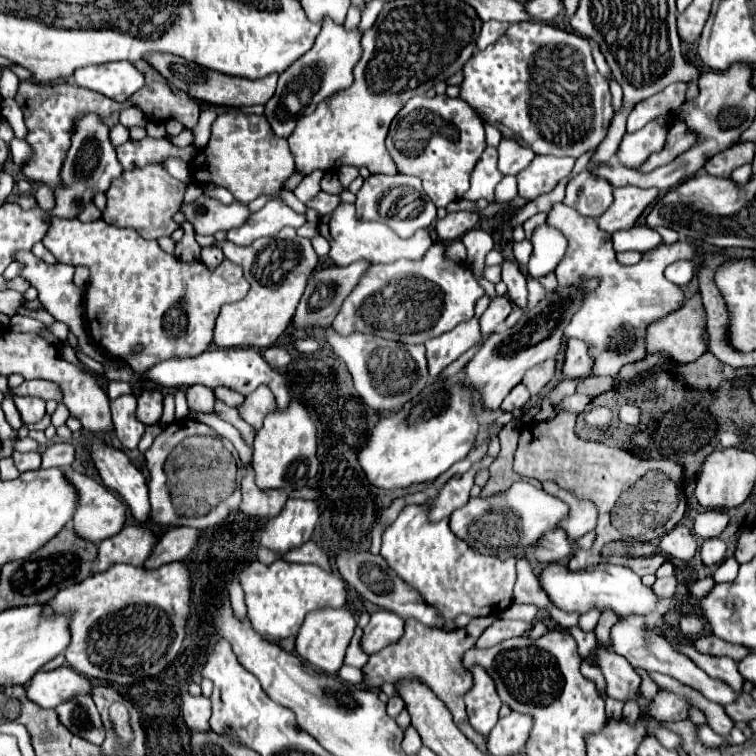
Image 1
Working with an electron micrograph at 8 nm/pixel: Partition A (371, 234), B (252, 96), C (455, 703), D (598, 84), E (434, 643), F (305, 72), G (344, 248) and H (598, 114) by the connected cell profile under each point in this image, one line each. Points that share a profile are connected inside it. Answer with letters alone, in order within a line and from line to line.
A G
B
C E
D H
F

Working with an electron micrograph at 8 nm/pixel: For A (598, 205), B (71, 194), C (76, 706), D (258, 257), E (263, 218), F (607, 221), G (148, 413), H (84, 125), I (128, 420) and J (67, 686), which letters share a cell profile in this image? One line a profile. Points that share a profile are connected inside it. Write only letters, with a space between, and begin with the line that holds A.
A
B H
C
D
E
F
G
I
J

